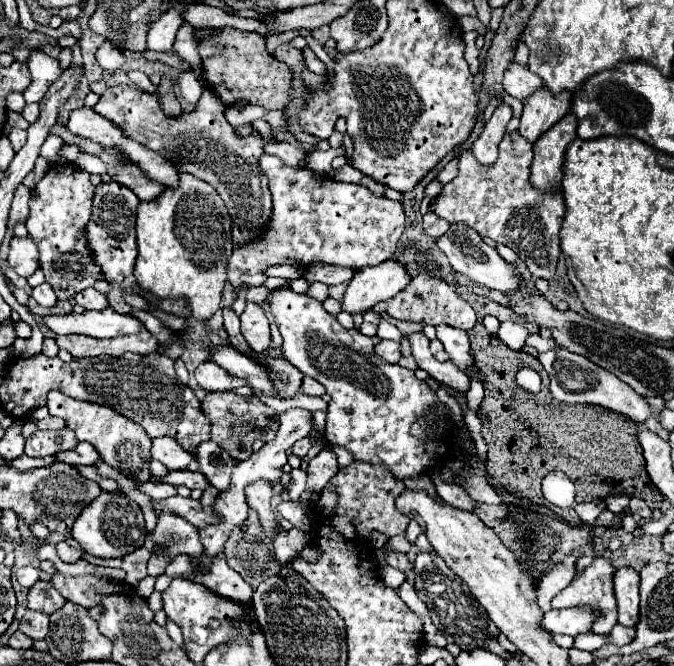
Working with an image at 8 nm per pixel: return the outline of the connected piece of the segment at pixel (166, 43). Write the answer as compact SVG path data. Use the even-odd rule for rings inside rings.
M175 2L175 6L169 12L165 12L165 16L161 16L161 20L153 22L153 28L149 28L149 36L147 36L149 50L157 50L157 52L173 50L175 34L179 26L185 22L183 18L185 10L187 6L183 2Z

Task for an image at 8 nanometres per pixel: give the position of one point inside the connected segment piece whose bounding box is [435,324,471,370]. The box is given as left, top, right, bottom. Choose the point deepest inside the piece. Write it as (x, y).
(456, 342)

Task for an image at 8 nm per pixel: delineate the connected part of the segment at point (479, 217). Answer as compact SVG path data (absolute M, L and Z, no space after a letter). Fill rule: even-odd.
M505 134L499 144L499 158L491 166L481 166L469 150L459 156L459 174L443 186L433 206L435 214L447 222L465 222L473 226L481 236L505 244L517 252L527 264L533 278L551 280L561 256L559 232L565 218L563 194L541 196L529 184L529 164L533 160L531 144L515 134Z

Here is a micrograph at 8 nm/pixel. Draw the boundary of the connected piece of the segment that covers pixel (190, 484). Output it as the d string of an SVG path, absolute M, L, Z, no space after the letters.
M171 470L165 478L153 478L157 482L167 482L173 486L187 486L187 488L199 488L199 490L207 490L211 486L211 482L201 474L201 472L191 472L191 470Z

